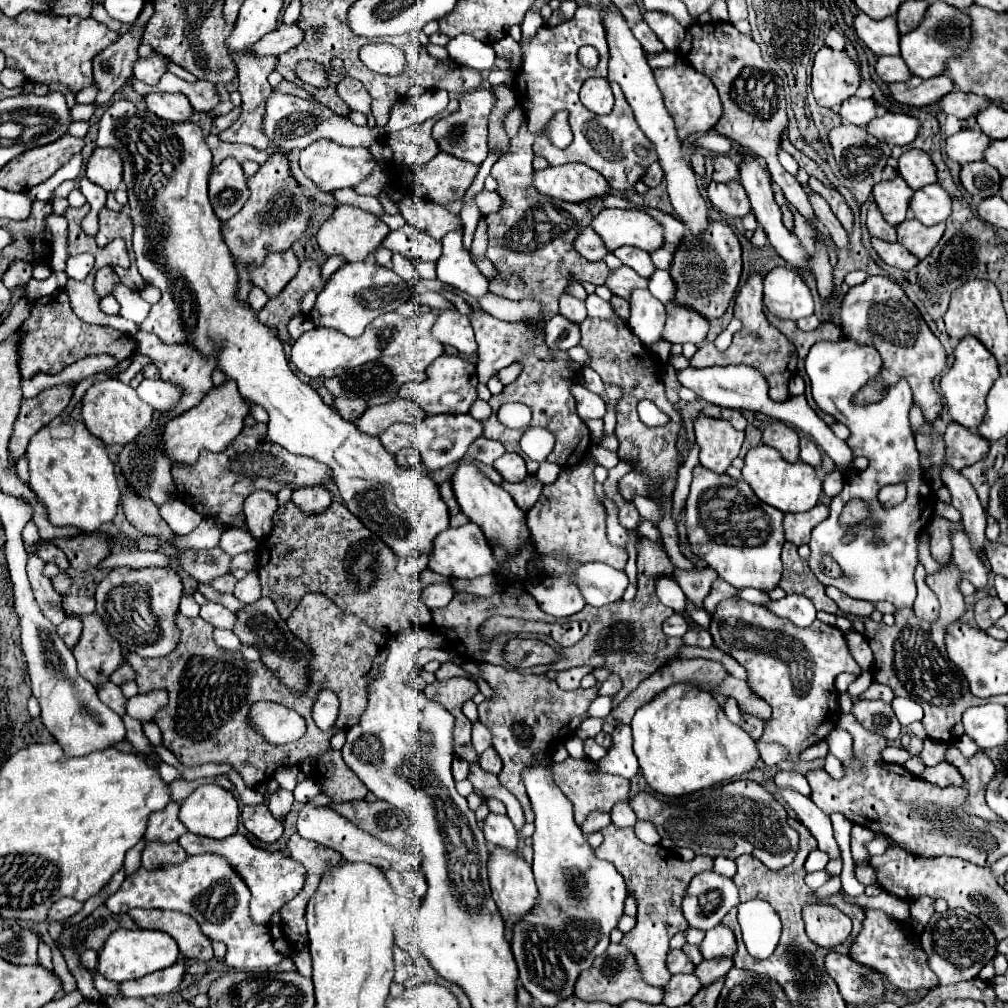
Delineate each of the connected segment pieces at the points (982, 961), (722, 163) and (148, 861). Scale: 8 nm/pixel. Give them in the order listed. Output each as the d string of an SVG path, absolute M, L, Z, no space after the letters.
M961 908L933 914L921 934L921 946L929 958L929 968L939 978L939 984L957 984L963 980L977 978L979 970L989 964L997 954L997 940L993 932L983 924L981 918Z
M719 156L715 160L713 182L733 182L739 180L739 166L729 156Z
M153 840L145 846L141 862L145 868L153 870L155 866L163 866L163 864L173 864L173 862L183 862L187 858L185 850L179 846L179 842L169 842L163 844L159 840Z

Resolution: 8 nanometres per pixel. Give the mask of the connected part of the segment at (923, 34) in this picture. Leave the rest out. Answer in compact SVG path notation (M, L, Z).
M935 2L927 8L923 22L919 22L915 30L901 36L901 58L905 60L907 68L913 76L929 78L943 72L943 64L947 58L953 58L961 54L967 48L969 42L969 16L965 16L961 10L953 10L951 6L945 6L945 2Z

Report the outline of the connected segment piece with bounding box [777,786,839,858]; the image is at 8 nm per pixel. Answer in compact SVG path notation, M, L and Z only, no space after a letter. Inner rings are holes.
M777 786L777 792L781 796L781 800L797 814L797 820L801 820L801 824L805 824L809 828L809 832L815 836L815 840L819 842L819 850L827 852L831 858L839 856L839 846L833 838L833 828L831 828L831 820L827 814L823 814L811 798L799 794L797 790L789 788L789 786Z

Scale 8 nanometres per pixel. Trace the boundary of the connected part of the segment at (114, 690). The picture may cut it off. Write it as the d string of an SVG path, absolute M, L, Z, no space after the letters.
M107 682L105 686L99 686L99 698L101 698L101 702L107 704L115 714L125 716L127 698L123 696L123 692L121 692L119 686L115 686L113 682Z

